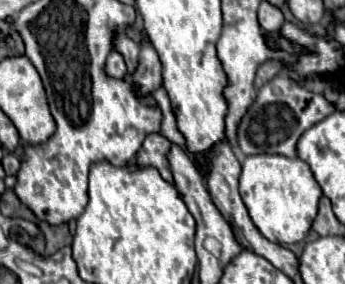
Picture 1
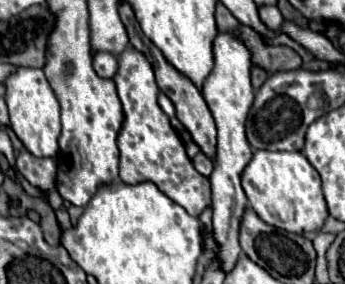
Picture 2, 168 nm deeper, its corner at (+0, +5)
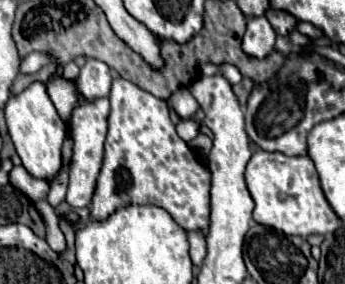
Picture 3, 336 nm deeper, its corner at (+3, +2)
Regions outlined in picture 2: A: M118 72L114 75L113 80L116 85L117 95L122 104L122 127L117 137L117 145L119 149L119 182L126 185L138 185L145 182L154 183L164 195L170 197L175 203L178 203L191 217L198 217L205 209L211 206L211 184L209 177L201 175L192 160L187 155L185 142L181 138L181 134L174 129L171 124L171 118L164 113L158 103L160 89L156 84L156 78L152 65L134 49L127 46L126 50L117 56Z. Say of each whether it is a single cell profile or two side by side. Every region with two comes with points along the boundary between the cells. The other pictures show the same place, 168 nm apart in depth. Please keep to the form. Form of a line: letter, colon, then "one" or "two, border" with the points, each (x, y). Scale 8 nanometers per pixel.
A: one

